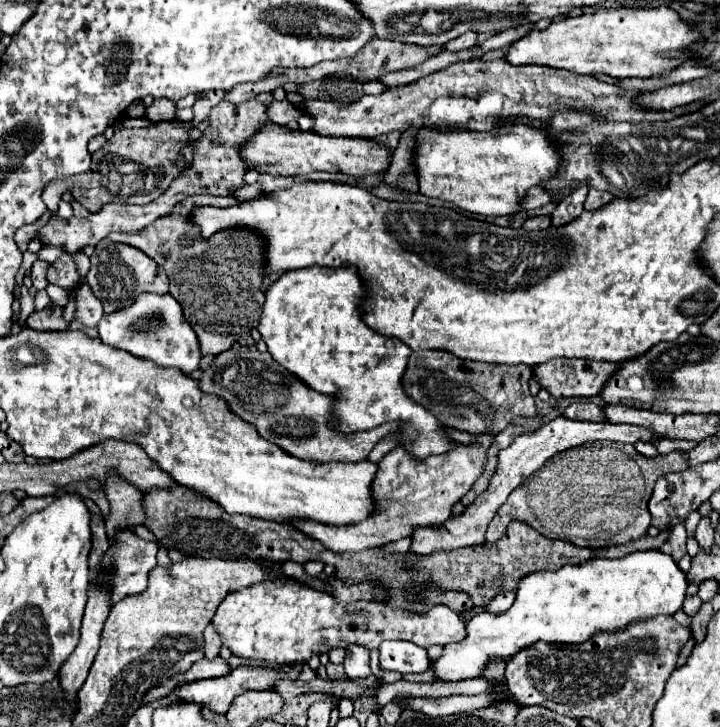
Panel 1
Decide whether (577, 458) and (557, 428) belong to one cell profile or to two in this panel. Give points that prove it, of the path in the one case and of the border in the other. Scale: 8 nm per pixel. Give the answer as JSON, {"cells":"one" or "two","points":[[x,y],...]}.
{"cells":"two","points":[[526,480],[532,473],[540,469],[548,459],[560,454],[562,451],[572,450],[572,447],[584,446],[585,444],[599,441],[630,444]]}

